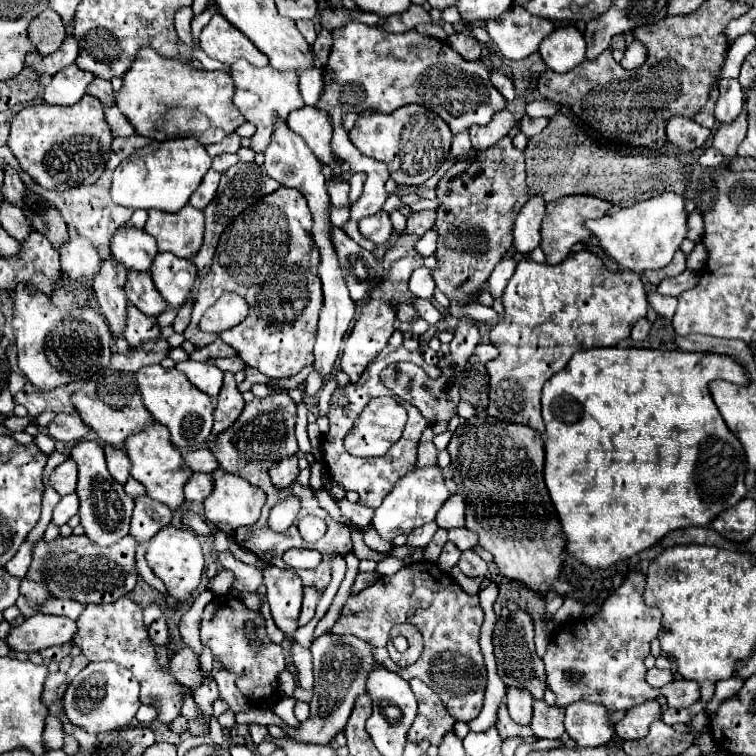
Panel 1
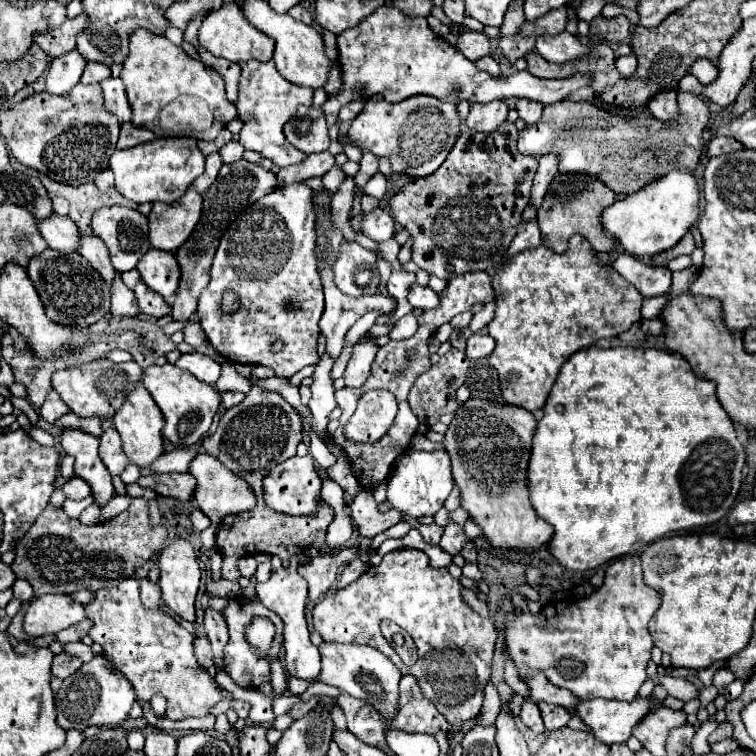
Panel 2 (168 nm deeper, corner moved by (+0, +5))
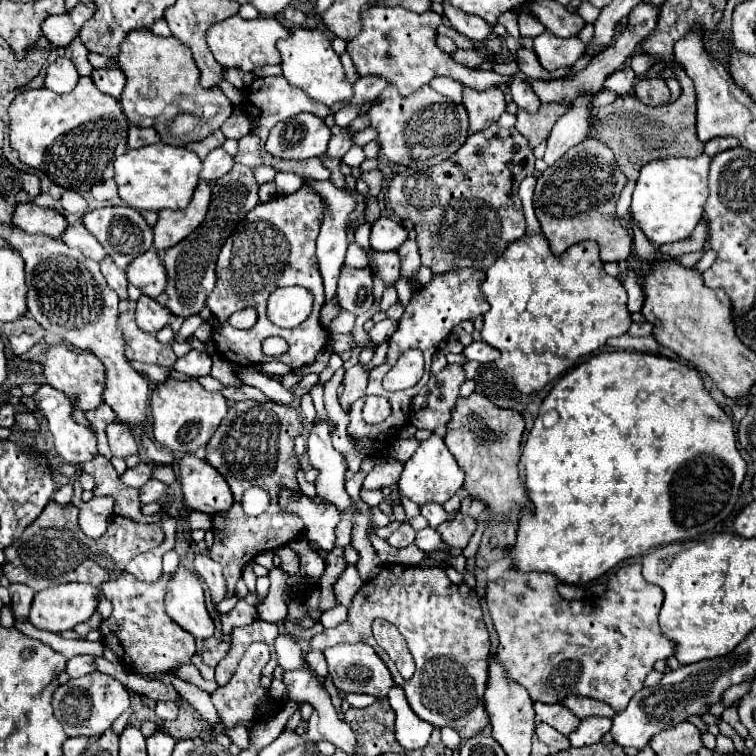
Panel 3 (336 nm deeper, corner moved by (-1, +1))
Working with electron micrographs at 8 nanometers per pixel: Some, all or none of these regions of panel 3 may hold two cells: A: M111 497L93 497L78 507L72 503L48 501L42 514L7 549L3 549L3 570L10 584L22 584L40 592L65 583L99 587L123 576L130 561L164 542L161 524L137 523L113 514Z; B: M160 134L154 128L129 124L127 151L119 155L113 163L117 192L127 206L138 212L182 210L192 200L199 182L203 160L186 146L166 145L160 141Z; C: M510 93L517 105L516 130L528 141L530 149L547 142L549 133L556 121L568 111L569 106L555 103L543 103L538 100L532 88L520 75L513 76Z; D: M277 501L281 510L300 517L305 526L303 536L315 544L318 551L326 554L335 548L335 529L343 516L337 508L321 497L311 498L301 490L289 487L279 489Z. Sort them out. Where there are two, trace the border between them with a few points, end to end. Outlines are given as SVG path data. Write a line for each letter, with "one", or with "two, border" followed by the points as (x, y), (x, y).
A: two, border (78, 507), (78, 527), (92, 538), (98, 537), (105, 531), (108, 520), (113, 514)
B: two, border (160, 142), (143, 146), (127, 150)
C: two, border (540, 103), (533, 112), (518, 108)
D: one

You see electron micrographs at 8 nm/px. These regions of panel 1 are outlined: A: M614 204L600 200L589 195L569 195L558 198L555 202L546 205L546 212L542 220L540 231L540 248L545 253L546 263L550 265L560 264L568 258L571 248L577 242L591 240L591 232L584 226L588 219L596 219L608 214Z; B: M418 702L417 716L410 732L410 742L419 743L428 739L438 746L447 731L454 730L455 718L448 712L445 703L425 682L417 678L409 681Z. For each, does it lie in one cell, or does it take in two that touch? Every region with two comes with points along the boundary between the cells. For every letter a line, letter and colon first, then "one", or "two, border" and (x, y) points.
A: one
B: one

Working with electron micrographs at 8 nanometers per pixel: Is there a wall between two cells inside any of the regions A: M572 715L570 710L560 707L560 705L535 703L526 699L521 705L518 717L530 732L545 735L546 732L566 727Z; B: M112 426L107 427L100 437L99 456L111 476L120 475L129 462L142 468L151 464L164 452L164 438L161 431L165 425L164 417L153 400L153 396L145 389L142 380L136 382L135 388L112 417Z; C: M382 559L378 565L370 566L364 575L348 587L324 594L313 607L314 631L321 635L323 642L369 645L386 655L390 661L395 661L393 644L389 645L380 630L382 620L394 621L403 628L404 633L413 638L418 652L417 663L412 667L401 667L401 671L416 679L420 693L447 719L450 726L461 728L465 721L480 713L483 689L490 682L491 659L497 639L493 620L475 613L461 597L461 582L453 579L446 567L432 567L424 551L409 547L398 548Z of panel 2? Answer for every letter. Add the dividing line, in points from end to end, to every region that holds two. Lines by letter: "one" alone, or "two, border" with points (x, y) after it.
A: two, border (538, 703), (540, 716), (547, 731)
B: two, border (114, 425), (120, 437), (122, 449), (130, 461)
C: one

